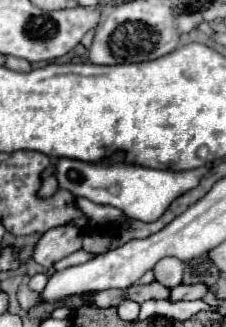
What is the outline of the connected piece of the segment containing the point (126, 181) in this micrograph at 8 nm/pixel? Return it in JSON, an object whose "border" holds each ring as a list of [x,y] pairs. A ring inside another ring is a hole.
{"border":[[[120,153],[108,161],[102,161],[100,165],[76,161],[76,159],[58,159],[56,163],[56,179],[60,189],[66,189],[76,197],[86,197],[94,203],[118,207],[126,213],[126,217],[136,221],[146,221],[146,223],[156,221],[166,211],[172,199],[196,187],[204,173],[206,173],[206,167],[192,169],[192,171],[158,171],[158,169],[128,165],[128,163],[122,163]]]}

